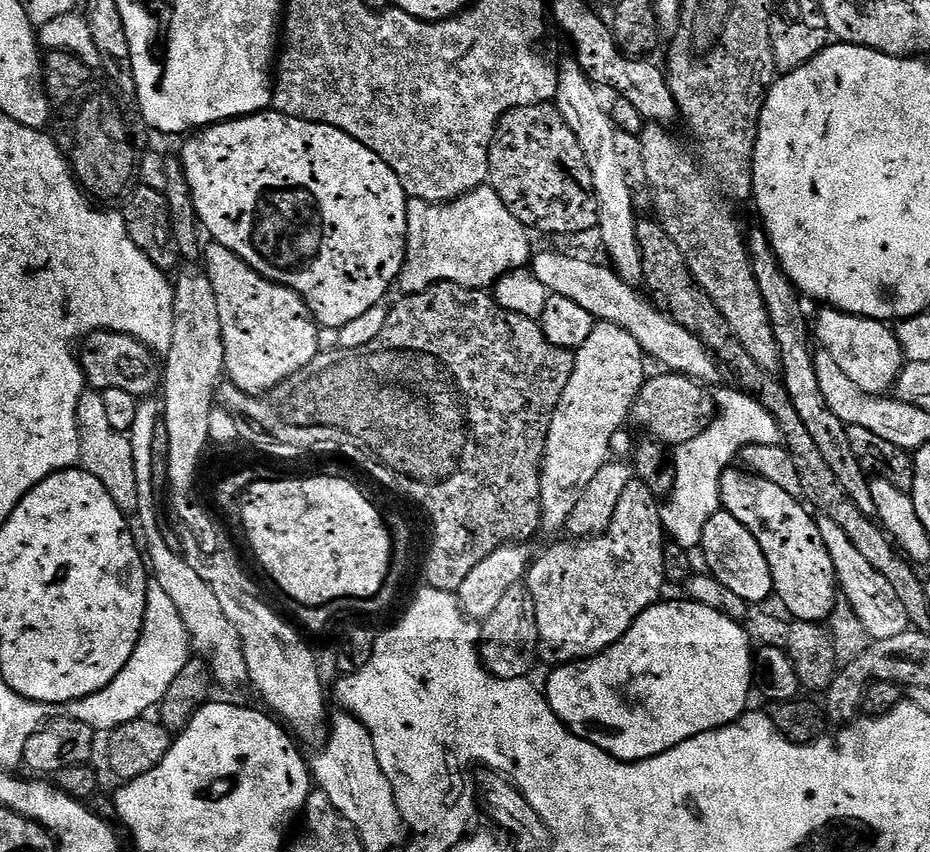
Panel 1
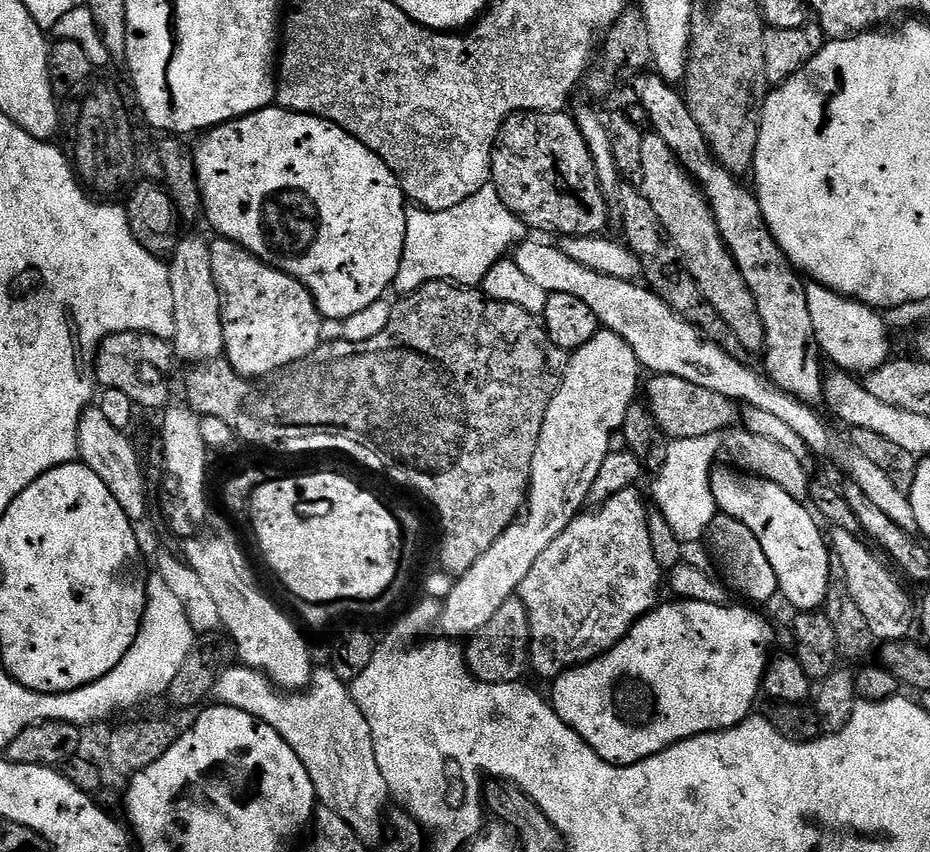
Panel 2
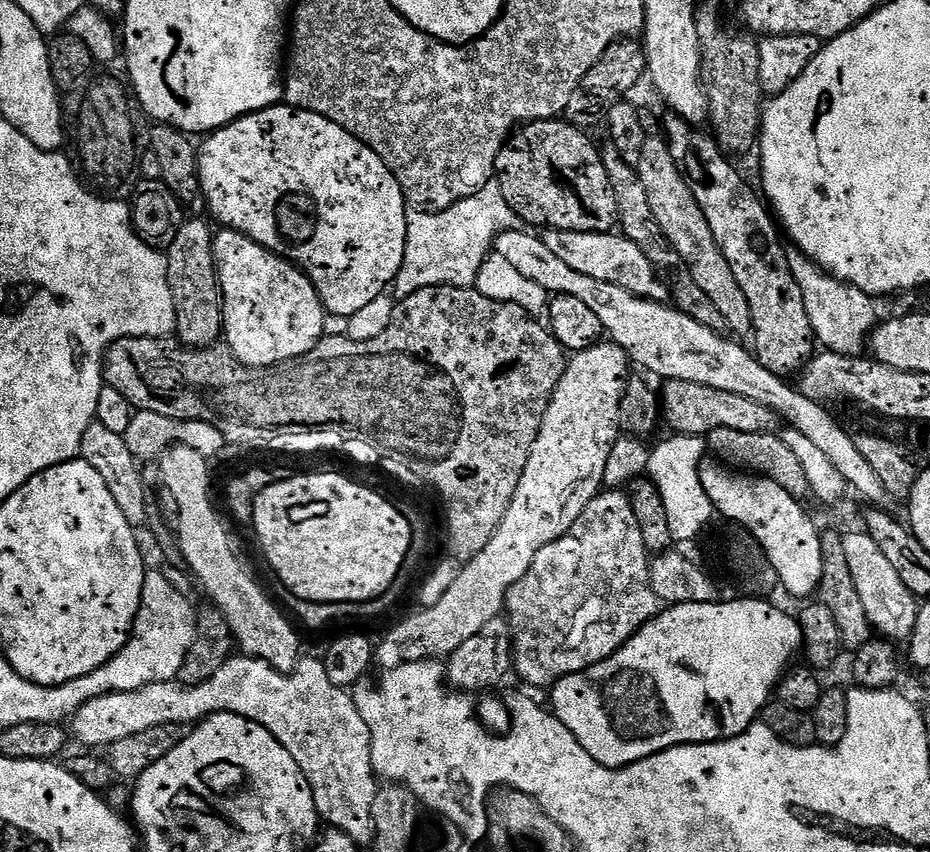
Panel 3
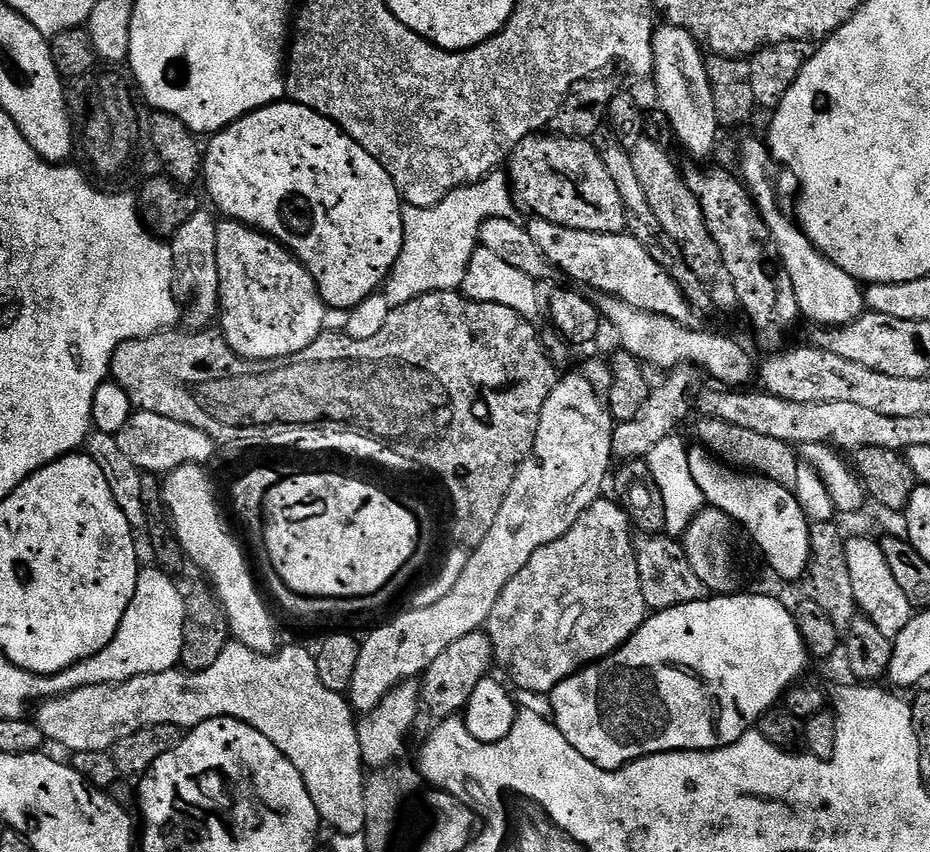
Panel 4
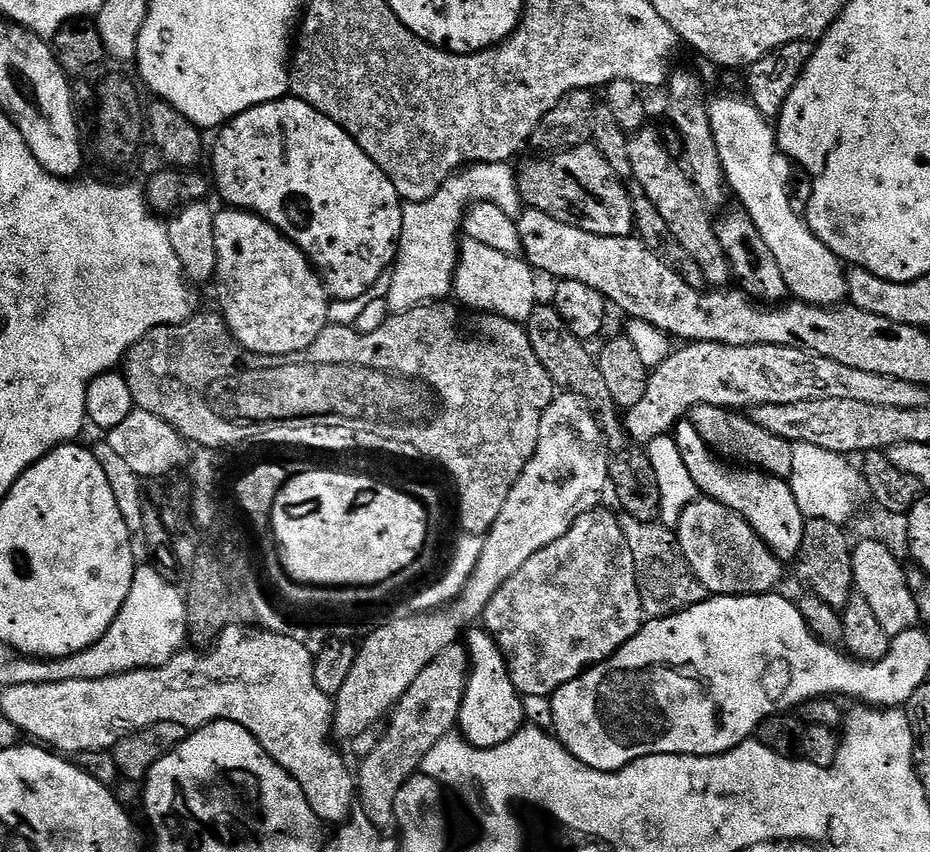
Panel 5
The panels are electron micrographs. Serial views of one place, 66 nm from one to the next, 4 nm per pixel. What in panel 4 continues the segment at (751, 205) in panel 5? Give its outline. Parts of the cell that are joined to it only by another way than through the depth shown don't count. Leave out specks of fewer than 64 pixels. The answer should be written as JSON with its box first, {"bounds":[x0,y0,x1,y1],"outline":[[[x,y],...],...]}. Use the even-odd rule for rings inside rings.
{"bounds":[739,139,866,328],"outline":[[[763,139],[748,140],[741,146],[739,175],[747,184],[748,192],[756,203],[756,209],[762,214],[766,226],[770,229],[774,242],[778,242],[778,254],[782,254],[782,266],[786,266],[786,271],[790,274],[790,282],[794,282],[794,295],[798,298],[801,317],[805,321],[813,320],[816,326],[826,328],[840,328],[843,324],[854,322],[866,310],[864,288],[859,280],[854,279],[850,274],[846,274],[846,270],[842,270],[842,266],[834,266],[834,262],[830,262],[830,258],[823,256],[814,246],[814,242],[810,242],[810,238],[804,233],[799,223],[793,217],[791,220],[780,209],[780,200],[776,197],[776,188],[772,185],[772,172],[768,169],[768,164],[770,165],[770,153],[768,145]]]}

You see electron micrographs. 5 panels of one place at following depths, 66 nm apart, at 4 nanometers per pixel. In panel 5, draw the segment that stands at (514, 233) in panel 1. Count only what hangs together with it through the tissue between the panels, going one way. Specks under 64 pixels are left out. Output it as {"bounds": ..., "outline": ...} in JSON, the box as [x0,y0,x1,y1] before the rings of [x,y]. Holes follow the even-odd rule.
{"bounds":[387,163,522,314],"outline":[[[511,163],[502,164],[473,164],[452,176],[444,183],[445,194],[437,194],[426,198],[421,204],[415,205],[416,220],[420,224],[412,224],[412,212],[405,210],[402,214],[402,234],[400,243],[396,246],[396,259],[391,267],[393,278],[391,279],[390,292],[387,296],[388,311],[395,314],[405,312],[411,308],[417,308],[419,304],[440,302],[453,295],[452,279],[456,276],[456,261],[458,259],[458,239],[462,232],[464,214],[473,204],[493,204],[498,206],[507,216],[519,217],[522,211],[520,188],[516,184],[518,175]]]}

